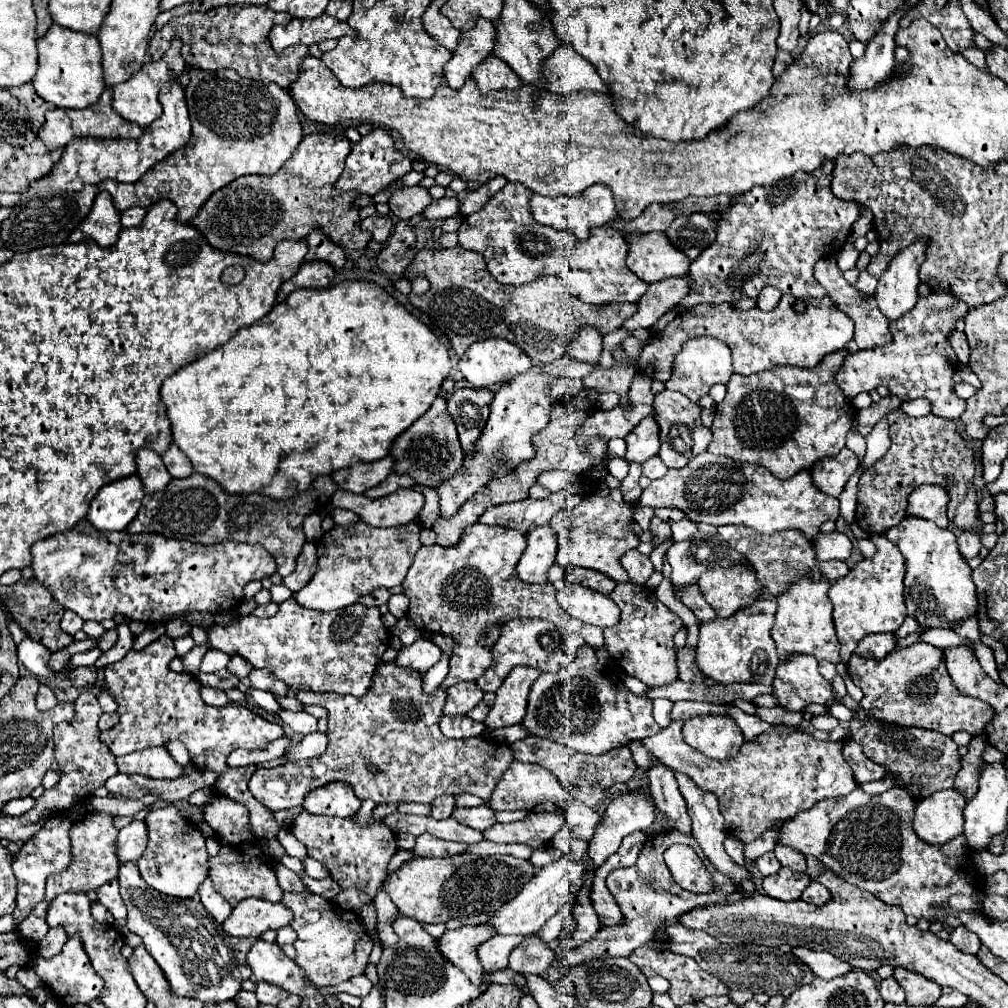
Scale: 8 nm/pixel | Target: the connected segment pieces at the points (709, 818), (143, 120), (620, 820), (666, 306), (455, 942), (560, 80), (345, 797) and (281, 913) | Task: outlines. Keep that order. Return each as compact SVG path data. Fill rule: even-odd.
M675 773L675 779L677 779L679 789L681 789L681 795L685 797L685 803L687 803L687 813L689 813L691 823L693 823L693 837L699 841L703 853L715 863L715 867L717 867L719 871L723 871L725 875L729 875L729 877L735 881L735 885L739 887L737 891L741 891L741 881L747 879L747 871L741 869L739 865L735 865L735 863L727 857L727 853L725 853L725 849L723 849L723 841L725 841L727 833L725 833L723 817L721 817L721 813L719 813L717 797L715 797L713 793L703 793L703 789L699 789L699 787L695 785L695 781L691 781L689 777L683 777L683 773Z
M173 39L171 47L167 49L167 53L159 59L159 61L151 61L145 63L143 69L139 73L135 73L129 81L119 83L113 87L113 109L127 121L137 123L141 129L145 129L147 125L151 125L155 119L161 117L161 103L159 103L159 91L163 89L165 83L177 79L179 75L183 75L183 71L187 69L183 57L181 57L181 41Z
M647 789L639 791L637 795L625 793L625 795L617 797L617 799L613 799L613 801L607 805L607 809L605 809L603 821L601 821L601 823L597 825L597 829L595 829L595 837L589 841L589 857L593 859L595 867L599 867L609 855L613 855L613 853L619 849L623 837L627 837L627 835L633 833L633 831L647 831L649 825L655 821L653 809L655 809L655 805L653 805Z
M669 277L667 281L657 281L649 285L647 293L637 303L637 313L623 323L627 329L649 329L661 315L671 311L689 293L691 277Z
M481 923L475 927L459 927L455 931L445 931L441 939L437 939L441 953L457 967L463 969L463 973L475 983L481 985L483 967L477 959L477 947L491 939L495 935L495 929L491 925Z
M561 43L555 53L545 61L543 75L549 81L549 91L571 95L579 91L595 91L607 93L607 85L603 85L595 67L589 65L571 45Z
M333 781L331 785L323 785L307 793L303 801L305 811L313 815L329 815L329 817L353 817L361 801L355 797L351 785L343 785L341 781Z
M245 899L223 923L225 933L235 937L259 937L269 929L281 929L293 921L291 911L283 903L263 899Z

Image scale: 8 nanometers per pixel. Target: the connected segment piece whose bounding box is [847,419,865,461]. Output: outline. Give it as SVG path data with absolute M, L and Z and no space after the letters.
M855 419L851 421L851 429L847 433L847 447L859 457L859 461L863 461L863 455L865 455L865 437L859 437L859 433L855 433Z

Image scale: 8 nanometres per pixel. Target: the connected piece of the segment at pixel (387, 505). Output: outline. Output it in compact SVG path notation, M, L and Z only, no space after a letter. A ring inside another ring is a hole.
M407 487L397 489L395 493L381 497L381 499L369 499L365 495L345 493L343 489L335 491L331 505L341 509L351 509L359 515L361 521L373 525L373 527L399 527L407 525L409 521L417 519L421 507L425 503L423 493Z

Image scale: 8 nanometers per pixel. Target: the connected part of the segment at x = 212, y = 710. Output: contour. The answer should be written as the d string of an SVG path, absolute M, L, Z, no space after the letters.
M163 635L143 651L129 651L121 661L105 667L105 687L111 689L119 703L119 723L109 731L101 731L101 741L111 747L113 755L127 755L155 745L167 745L167 741L185 743L191 765L199 771L217 773L217 781L211 787L213 793L233 799L249 809L249 829L259 839L271 839L279 833L279 823L273 811L261 805L247 789L257 765L233 769L227 765L227 755L239 747L265 749L271 741L283 737L283 727L265 721L249 711L245 705L227 703L225 707L209 707L199 695L199 681L189 673L175 673L169 669L169 661L175 659L173 639Z

